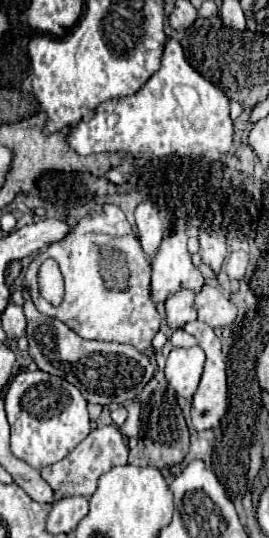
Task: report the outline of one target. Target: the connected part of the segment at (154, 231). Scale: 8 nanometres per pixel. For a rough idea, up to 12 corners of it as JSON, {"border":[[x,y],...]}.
{"border":[[149,201],[135,209],[135,225],[147,259],[163,237],[163,221]]}

